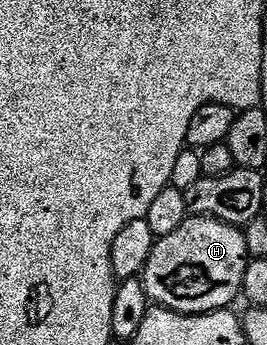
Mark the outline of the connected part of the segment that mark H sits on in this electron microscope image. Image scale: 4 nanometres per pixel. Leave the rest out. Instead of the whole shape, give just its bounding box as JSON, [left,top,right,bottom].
[142,216,249,313]

